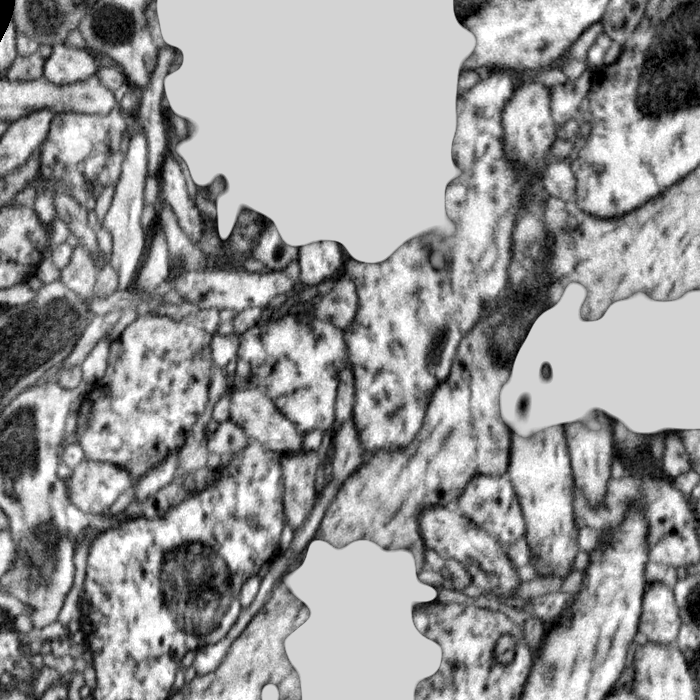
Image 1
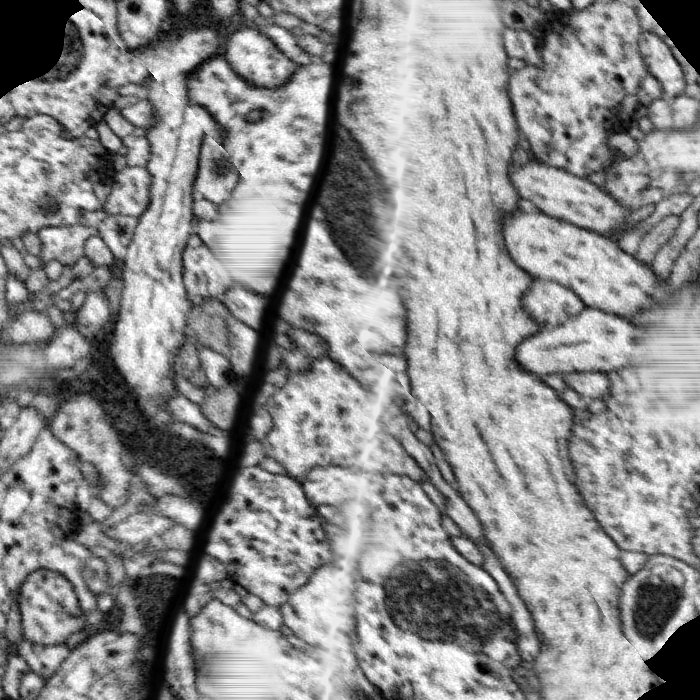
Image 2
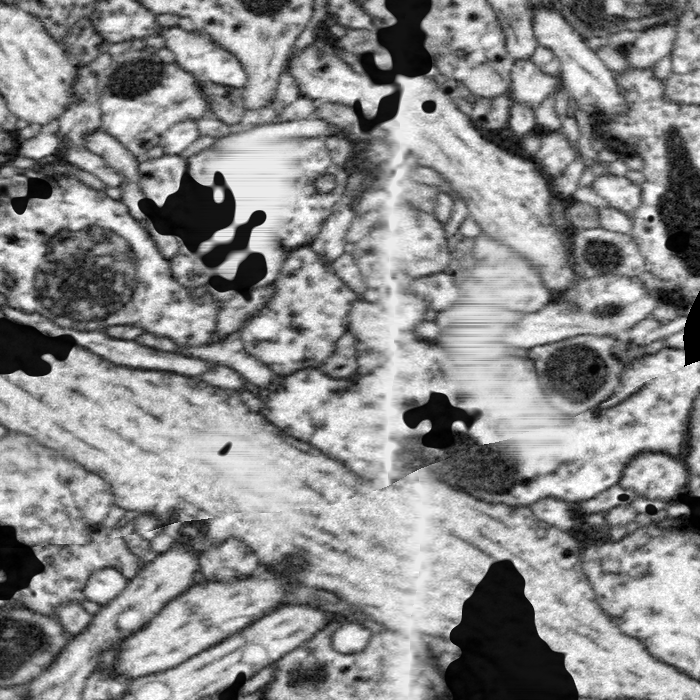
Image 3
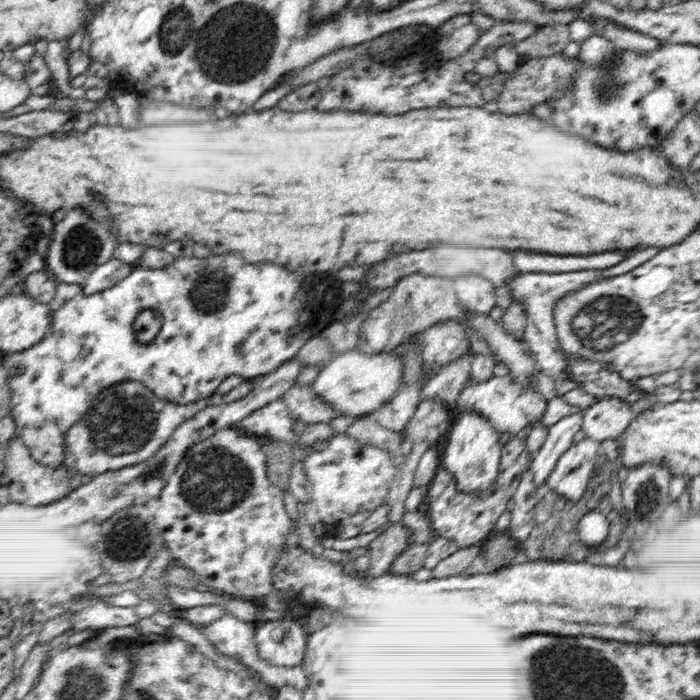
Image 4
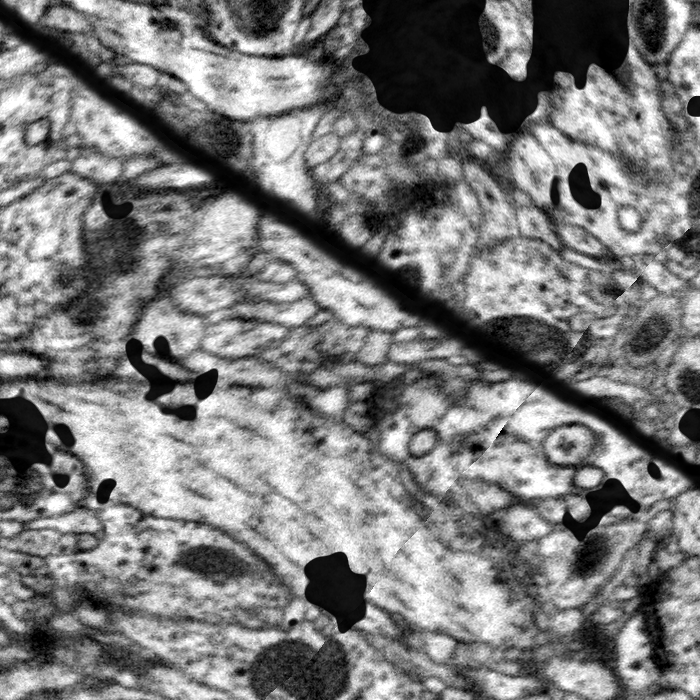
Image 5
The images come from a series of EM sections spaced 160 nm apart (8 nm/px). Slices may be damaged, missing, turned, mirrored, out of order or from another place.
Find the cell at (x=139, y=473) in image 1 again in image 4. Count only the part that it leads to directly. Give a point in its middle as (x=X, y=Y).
(x=472, y=520)

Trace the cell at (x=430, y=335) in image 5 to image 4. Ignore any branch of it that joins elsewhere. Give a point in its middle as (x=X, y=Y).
(x=302, y=404)

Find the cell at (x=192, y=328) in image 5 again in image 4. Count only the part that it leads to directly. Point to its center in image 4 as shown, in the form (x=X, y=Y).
(x=535, y=293)

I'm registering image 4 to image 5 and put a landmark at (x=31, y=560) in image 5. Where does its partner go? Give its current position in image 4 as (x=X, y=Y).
(x=532, y=13)

